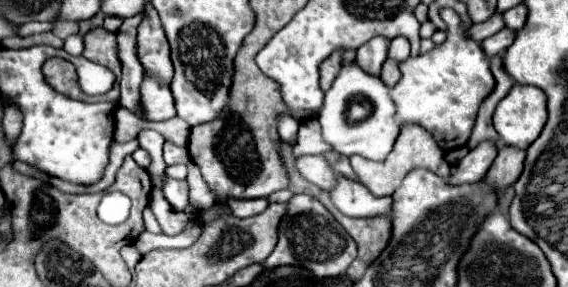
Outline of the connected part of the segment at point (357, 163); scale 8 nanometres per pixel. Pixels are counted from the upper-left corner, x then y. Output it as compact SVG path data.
M403 125L401 127L401 135L399 141L395 143L393 153L389 153L383 161L369 161L361 155L351 155L351 167L355 169L355 173L359 175L359 181L375 195L375 197L385 197L385 195L393 195L395 189L401 185L403 177L417 167L425 167L431 169L433 173L439 173L441 177L449 177L449 163L445 161L445 151L439 149L437 141L433 139L433 135L423 129L421 125Z

